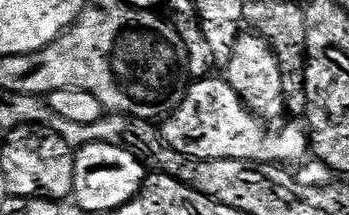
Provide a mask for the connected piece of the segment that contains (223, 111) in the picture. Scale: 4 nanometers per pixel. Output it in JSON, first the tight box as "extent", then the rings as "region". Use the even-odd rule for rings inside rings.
{"extent":[162,78,310,166],"region":[[[220,78],[189,83],[183,102],[163,121],[162,135],[167,144],[178,150],[178,154],[186,154],[191,160],[238,158],[252,160],[256,164],[292,166],[295,160],[303,161],[303,156],[309,155],[310,136],[303,123],[288,123],[292,124],[277,132],[267,132],[265,121],[259,120],[244,105],[227,79]]]}

